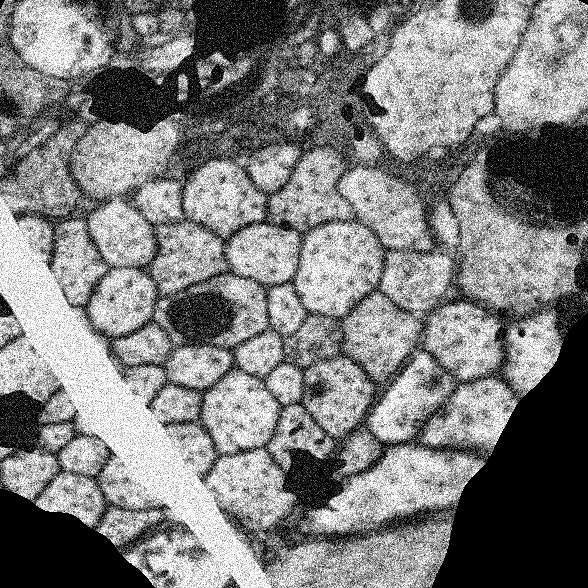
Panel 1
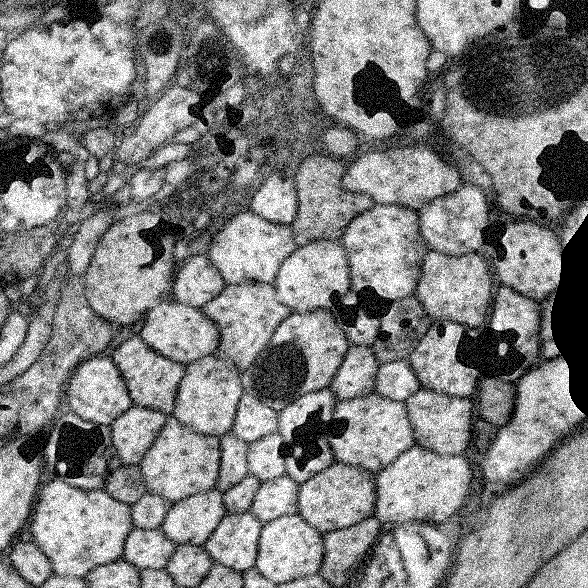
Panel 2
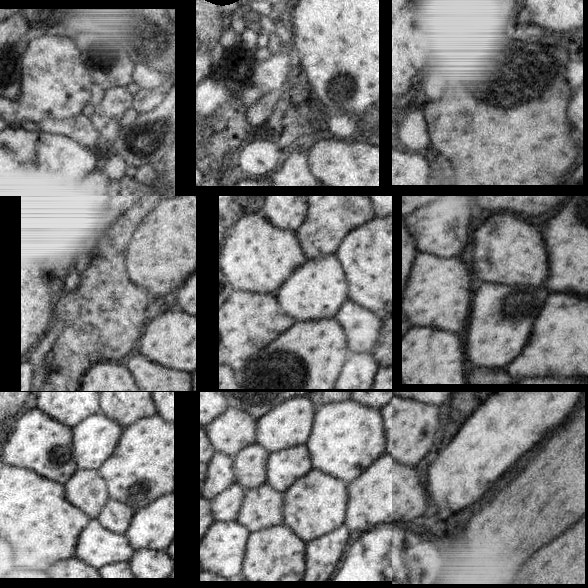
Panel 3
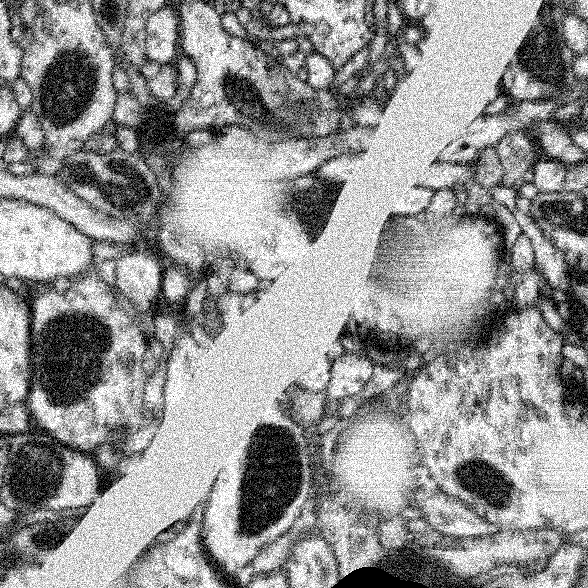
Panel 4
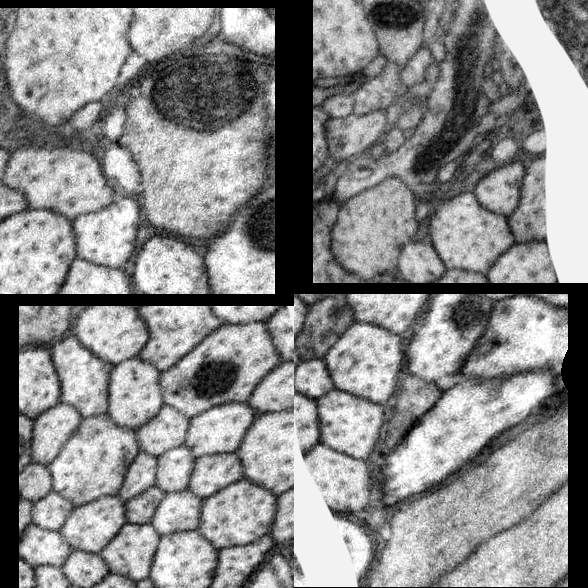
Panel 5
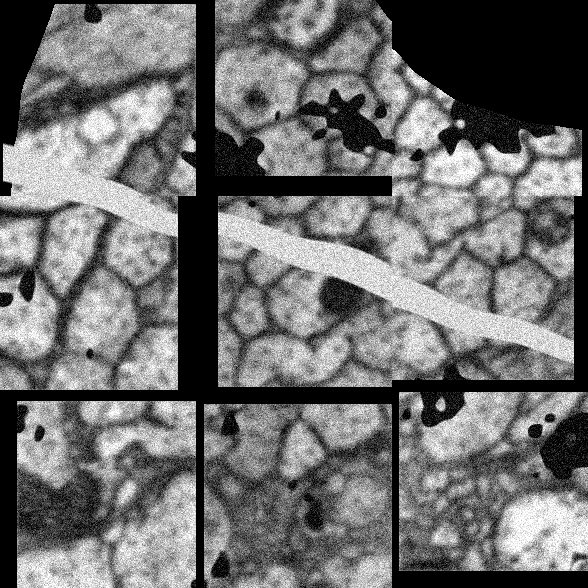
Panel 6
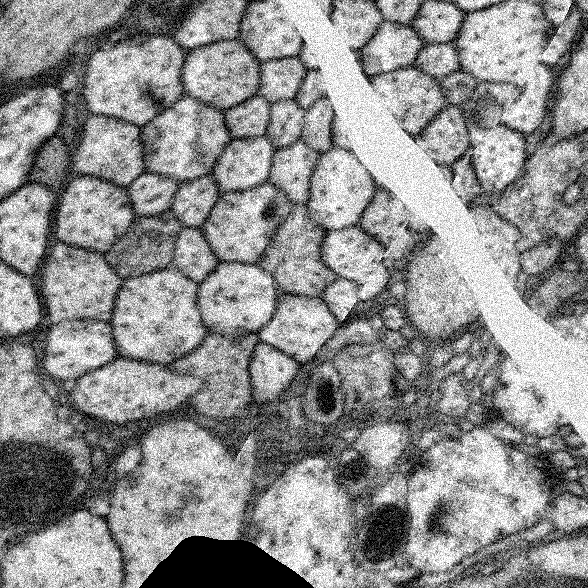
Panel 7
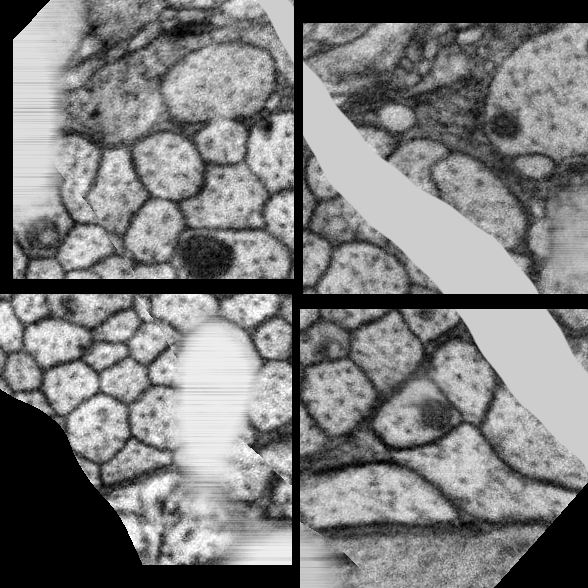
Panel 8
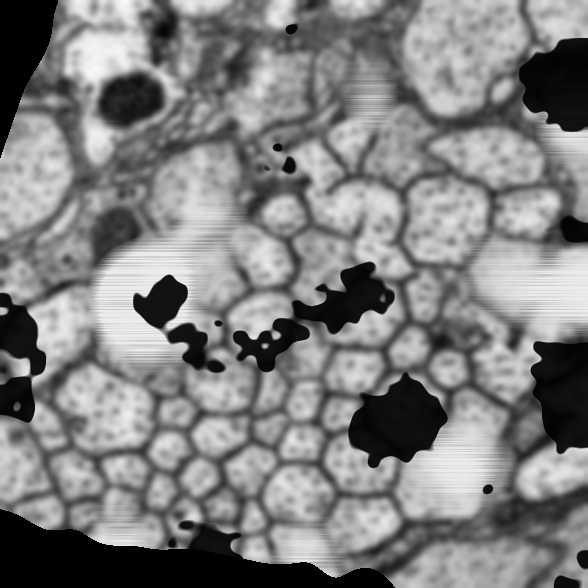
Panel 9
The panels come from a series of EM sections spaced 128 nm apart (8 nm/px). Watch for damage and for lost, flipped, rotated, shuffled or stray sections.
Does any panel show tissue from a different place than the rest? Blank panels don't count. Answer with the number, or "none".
4

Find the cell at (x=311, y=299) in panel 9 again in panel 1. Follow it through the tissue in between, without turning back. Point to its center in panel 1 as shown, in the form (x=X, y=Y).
(x=190, y=253)

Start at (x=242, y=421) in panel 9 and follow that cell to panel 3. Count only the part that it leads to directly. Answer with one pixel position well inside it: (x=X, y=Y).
(x=153, y=529)

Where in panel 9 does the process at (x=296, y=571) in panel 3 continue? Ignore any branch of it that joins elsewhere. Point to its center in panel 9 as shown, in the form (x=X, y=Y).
(x=302, y=494)

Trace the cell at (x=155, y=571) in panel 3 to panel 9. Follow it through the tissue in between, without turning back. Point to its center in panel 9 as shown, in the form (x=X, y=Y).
(x=200, y=478)

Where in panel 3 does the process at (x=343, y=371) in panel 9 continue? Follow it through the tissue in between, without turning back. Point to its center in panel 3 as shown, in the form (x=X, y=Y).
(x=290, y=425)

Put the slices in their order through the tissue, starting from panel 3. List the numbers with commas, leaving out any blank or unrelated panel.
3, 8, 5, 1, 2, 6, 7, 9

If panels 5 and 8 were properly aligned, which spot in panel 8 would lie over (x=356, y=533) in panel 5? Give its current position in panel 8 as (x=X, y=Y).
(x=231, y=523)

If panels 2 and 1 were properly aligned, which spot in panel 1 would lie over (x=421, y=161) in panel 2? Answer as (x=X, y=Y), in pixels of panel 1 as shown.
(x=417, y=206)

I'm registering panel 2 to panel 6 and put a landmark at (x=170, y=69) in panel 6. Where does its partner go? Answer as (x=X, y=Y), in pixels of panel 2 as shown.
(x=508, y=494)

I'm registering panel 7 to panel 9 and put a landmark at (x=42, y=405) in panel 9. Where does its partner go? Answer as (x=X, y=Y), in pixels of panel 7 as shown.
(x=582, y=8)

